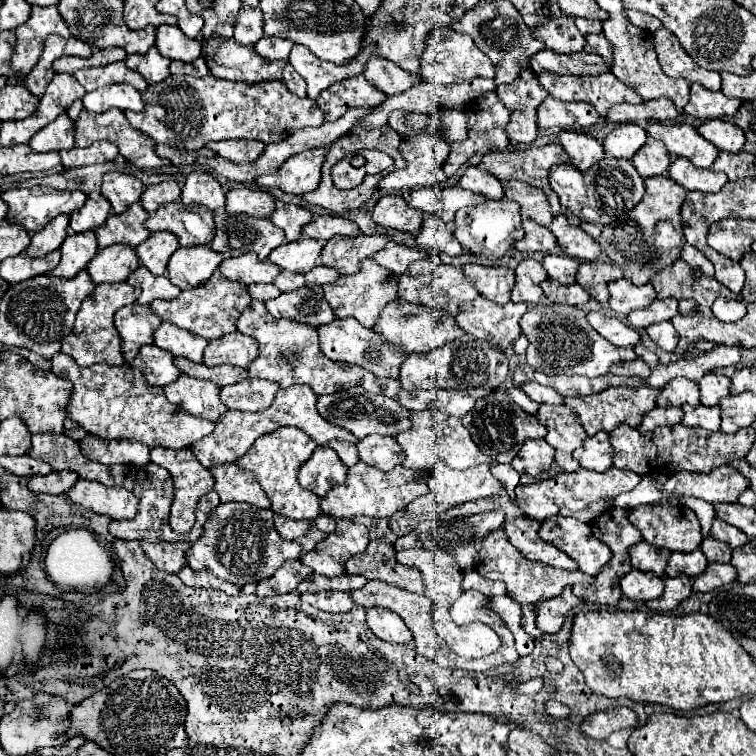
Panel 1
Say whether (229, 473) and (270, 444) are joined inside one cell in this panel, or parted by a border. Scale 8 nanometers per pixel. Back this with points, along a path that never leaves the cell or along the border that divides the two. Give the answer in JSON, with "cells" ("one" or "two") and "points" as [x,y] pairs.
{"cells":"two","points":[[236,463],[240,468],[254,472],[262,490],[266,492],[266,496],[272,502],[271,509]]}

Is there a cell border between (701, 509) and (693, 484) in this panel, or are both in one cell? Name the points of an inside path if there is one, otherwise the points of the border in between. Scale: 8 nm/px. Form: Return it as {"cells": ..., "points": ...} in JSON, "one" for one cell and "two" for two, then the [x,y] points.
{"cells":"two","points":[[677,497],[679,495],[695,496],[696,498],[702,499],[703,501],[712,504]]}

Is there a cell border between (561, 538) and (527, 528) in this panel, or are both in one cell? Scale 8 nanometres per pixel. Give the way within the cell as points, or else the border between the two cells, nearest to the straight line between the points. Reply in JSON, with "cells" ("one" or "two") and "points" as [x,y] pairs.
{"cells":"two","points":[[541,523],[541,528],[539,529],[540,538],[544,542],[556,546],[558,550],[565,552],[572,560],[579,564],[579,569]]}

